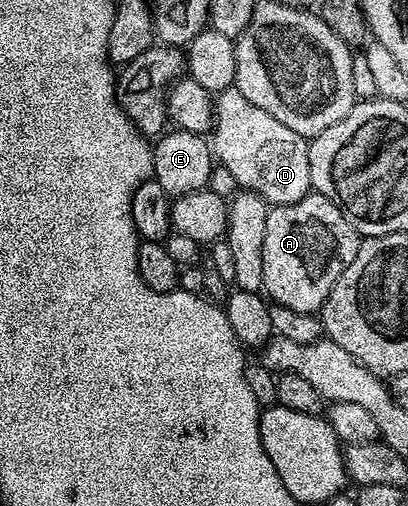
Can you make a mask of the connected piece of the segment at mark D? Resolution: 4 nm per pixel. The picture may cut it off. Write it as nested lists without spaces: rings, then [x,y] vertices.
[[[237,87],[226,88],[217,93],[214,118],[213,155],[219,165],[228,167],[230,173],[236,178],[239,189],[258,193],[272,206],[300,202],[300,198],[311,195],[312,185],[310,183],[310,163],[308,162],[310,146],[307,137],[296,134],[296,130],[288,130],[284,122],[260,110],[260,106],[252,106],[252,102],[248,102],[248,98],[244,98],[244,94],[240,94]]]

